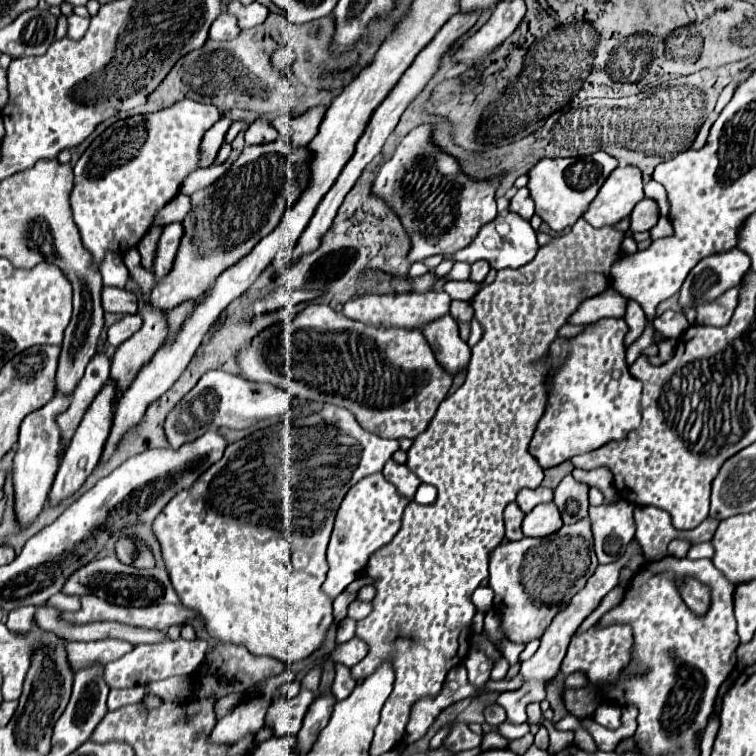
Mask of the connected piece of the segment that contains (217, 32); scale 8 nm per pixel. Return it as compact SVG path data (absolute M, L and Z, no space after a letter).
M222 12L222 14L214 20L214 24L212 24L212 28L210 28L210 38L212 38L212 40L232 40L232 38L236 38L238 34L240 34L238 20L236 20L232 14L228 14L228 12Z

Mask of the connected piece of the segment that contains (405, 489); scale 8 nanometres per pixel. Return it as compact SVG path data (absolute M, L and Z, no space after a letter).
M388 460L388 462L384 464L382 474L384 474L384 478L386 478L388 482L392 482L392 484L396 486L396 490L398 490L402 496L406 496L406 498L414 498L418 486L422 484L422 480L420 480L412 470L408 470L406 464L398 464L398 462L394 462L394 460Z

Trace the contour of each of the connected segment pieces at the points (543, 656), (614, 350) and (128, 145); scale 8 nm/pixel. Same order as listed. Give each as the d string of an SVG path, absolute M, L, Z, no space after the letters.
M636 539L632 540L624 553L624 556L620 560L610 564L599 564L598 568L594 570L594 574L590 576L590 580L586 582L586 586L568 602L568 606L564 610L560 610L552 624L548 626L546 634L540 638L540 648L538 652L526 660L526 662L520 663L520 674L526 678L526 686L522 686L522 690L516 690L516 692L510 692L510 694L500 694L496 698L496 702L506 710L508 714L508 720L512 724L524 724L528 722L526 714L526 704L528 702L542 702L546 698L546 680L554 678L560 670L560 664L564 660L564 654L566 654L566 648L570 644L570 638L574 636L574 632L580 628L580 624L598 608L598 604L602 602L602 598L618 584L618 578L620 578L620 570L625 567L626 562L638 551L641 550L640 545Z
M606 318L606 322L596 322L594 326L586 326L586 330L574 340L558 338L552 344L552 372L550 372L552 382L550 382L548 404L528 448L528 452L538 460L538 464L544 470L558 466L576 454L596 450L610 440L622 440L630 430L638 428L642 416L640 410L642 384L634 380L628 372L626 348L624 348L626 330L628 326L622 318Z
M182 100L166 110L154 114L138 114L126 120L114 122L104 134L100 134L88 150L80 156L74 166L74 190L70 196L74 222L80 230L84 246L90 254L102 260L102 254L116 252L124 254L134 248L142 236L148 232L154 214L174 198L182 186L182 180L198 168L200 158L200 142L206 130L210 130L220 120L220 112L216 106L200 104L194 100Z

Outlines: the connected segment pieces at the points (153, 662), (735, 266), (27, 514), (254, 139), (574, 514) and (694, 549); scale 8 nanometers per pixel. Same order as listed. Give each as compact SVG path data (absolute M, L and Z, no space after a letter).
M164 640L158 644L138 644L130 654L124 654L122 658L108 662L104 668L104 678L110 688L132 688L138 684L148 684L156 680L164 680L170 676L182 676L182 674L192 674L204 660L208 650L208 644L204 640Z
M740 248L702 259L692 268L680 288L680 304L688 308L718 298L730 286L738 286L748 268L750 256Z
M58 394L54 396L46 406L36 410L34 414L28 414L20 426L20 438L16 446L16 458L14 458L14 492L16 492L16 518L20 526L28 526L38 512L44 508L48 502L50 486L54 482L54 474L60 466L60 454L64 450L62 444L62 434L56 424L56 416L66 412L70 406L70 396L68 394Z
M266 118L256 120L246 130L246 146L252 146L252 144L268 144L268 142L274 142L276 138L278 138L278 130L274 130L274 126L270 126L270 122Z
M568 474L554 490L554 504L558 506L564 524L574 524L588 516L588 486L576 482Z
M704 542L704 543L692 544L690 550L688 551L687 558L693 560L701 558L711 559L713 555L714 555L714 548L711 542Z

